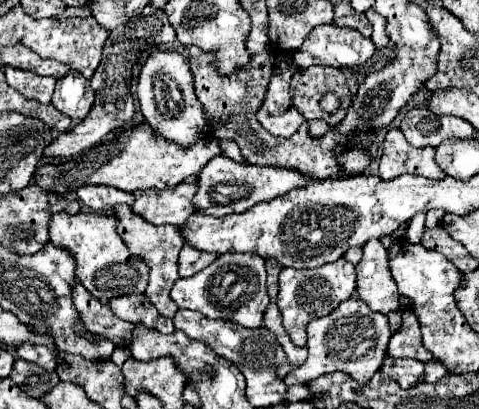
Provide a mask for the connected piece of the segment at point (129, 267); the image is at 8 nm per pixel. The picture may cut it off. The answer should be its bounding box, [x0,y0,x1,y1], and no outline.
[50,213,148,299]

